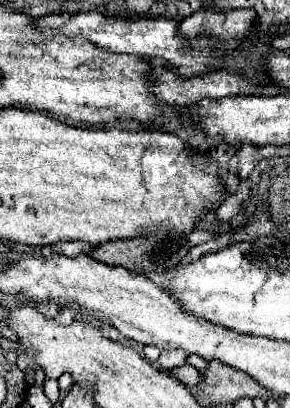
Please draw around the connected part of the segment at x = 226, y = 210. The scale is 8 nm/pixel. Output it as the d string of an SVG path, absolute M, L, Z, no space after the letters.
M246 178L246 180L240 182L240 190L234 192L234 194L230 194L230 196L222 202L222 206L216 210L216 220L218 220L220 224L230 224L232 218L238 214L242 200L248 198L248 194L250 194L250 180Z

